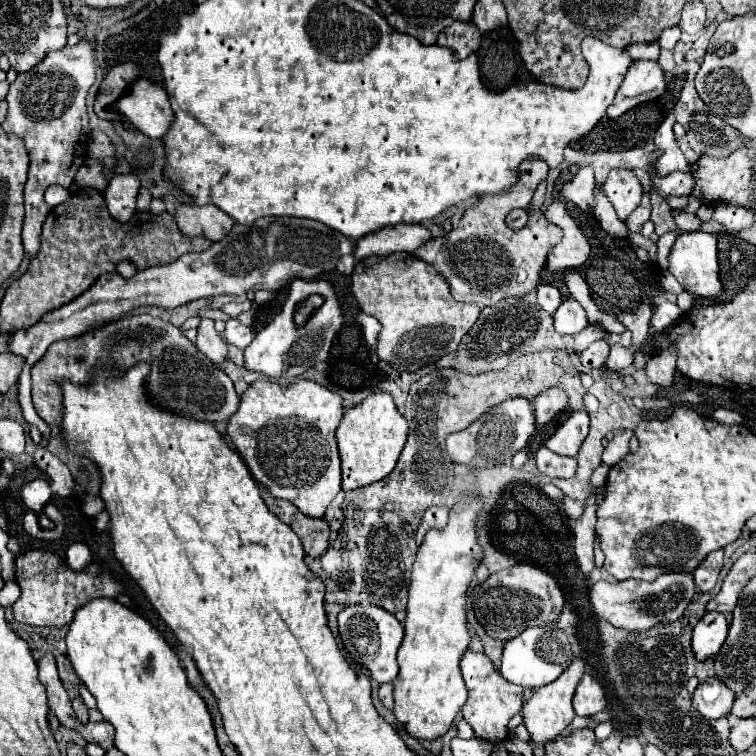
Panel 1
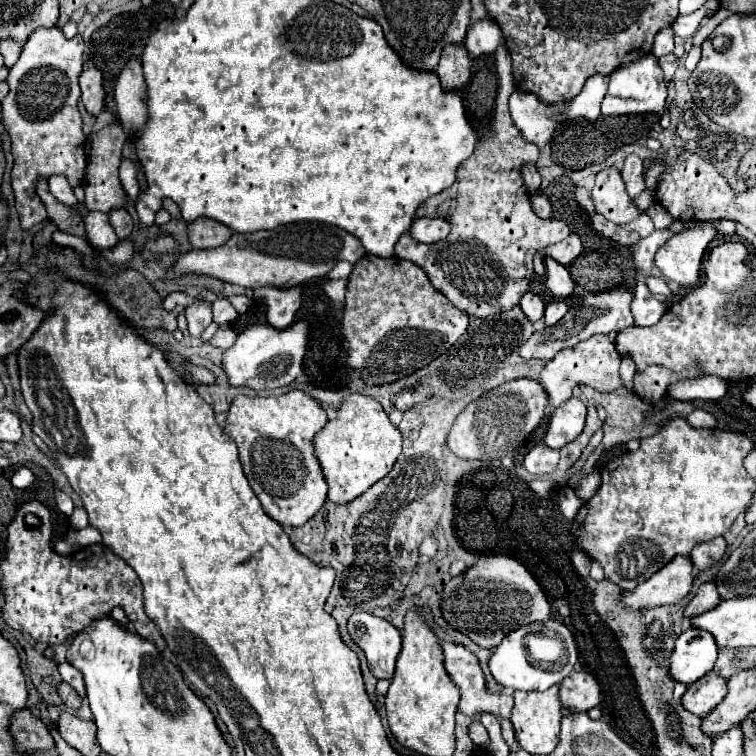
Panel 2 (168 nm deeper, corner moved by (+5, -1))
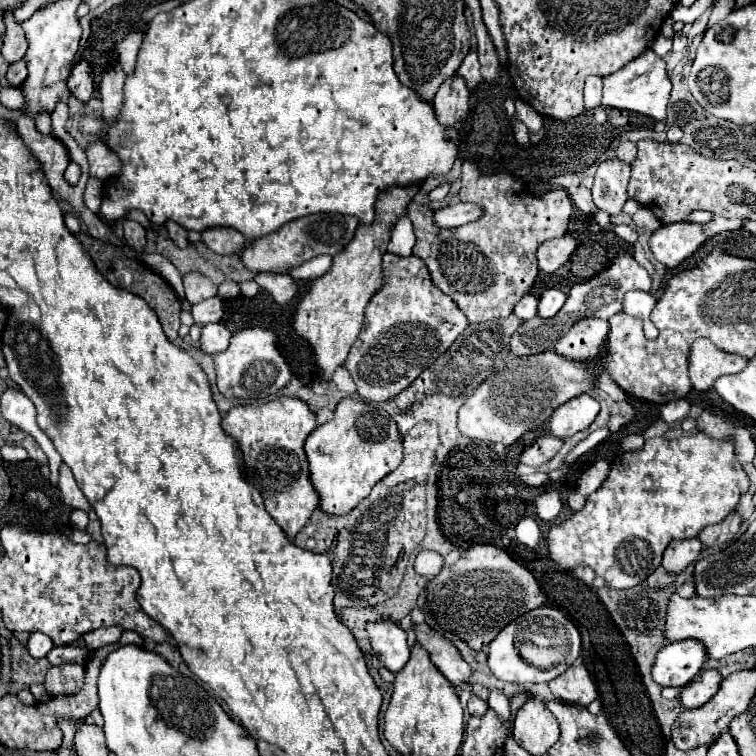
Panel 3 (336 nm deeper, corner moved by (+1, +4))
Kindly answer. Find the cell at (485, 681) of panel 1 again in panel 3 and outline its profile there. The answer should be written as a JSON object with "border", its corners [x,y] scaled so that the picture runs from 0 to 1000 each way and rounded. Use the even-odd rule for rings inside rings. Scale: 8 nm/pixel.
{"border":[[[548,825],[545,831],[550,839],[550,849],[561,860],[566,860],[569,873],[590,894],[590,899],[603,902],[603,905],[619,902],[622,881],[611,873],[608,862],[590,844],[585,844],[574,833],[569,833],[563,825]]]}

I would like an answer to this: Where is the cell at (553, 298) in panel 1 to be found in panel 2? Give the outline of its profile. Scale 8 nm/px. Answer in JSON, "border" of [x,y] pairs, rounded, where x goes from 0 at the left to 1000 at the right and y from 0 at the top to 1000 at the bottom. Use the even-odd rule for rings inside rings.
{"border":[[[696,388],[690,393],[690,398],[688,398],[688,406],[696,414],[696,419],[701,419],[701,425],[712,425],[712,422],[720,419],[720,406],[722,403],[720,403],[720,398],[712,390]]]}

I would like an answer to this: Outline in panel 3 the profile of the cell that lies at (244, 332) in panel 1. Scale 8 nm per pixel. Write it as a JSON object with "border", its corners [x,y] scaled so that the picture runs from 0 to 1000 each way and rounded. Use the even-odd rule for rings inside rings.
{"border":[[[272,429],[267,434],[267,444],[265,444],[265,463],[270,468],[288,468],[288,466],[296,466],[302,460],[302,452],[304,452],[304,439],[296,429]]]}

